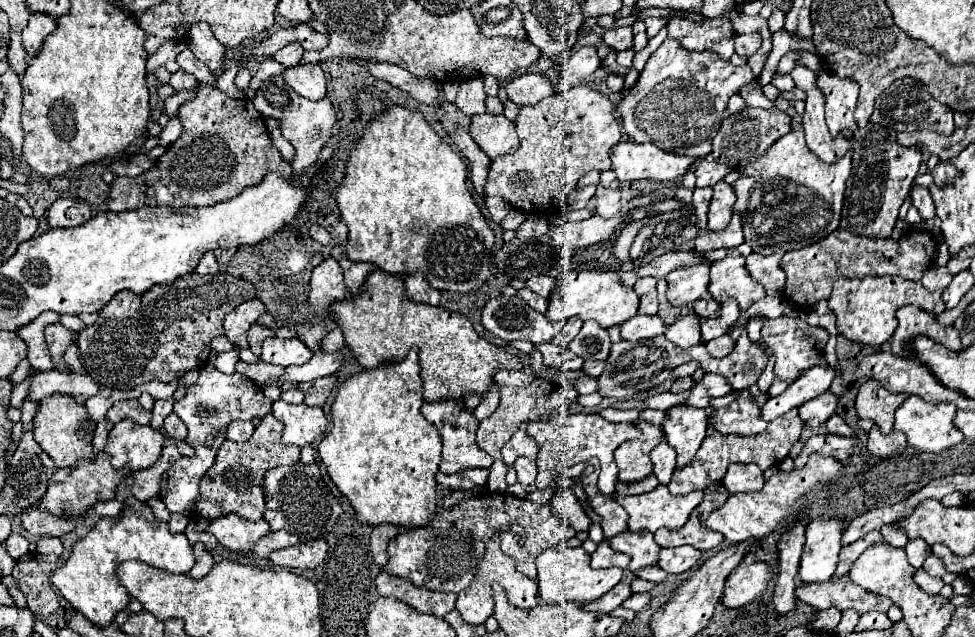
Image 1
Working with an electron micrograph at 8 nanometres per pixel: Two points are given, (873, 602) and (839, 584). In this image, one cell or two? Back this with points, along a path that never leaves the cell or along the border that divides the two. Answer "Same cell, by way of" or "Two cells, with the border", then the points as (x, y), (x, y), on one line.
Same cell, by way of (848, 584)

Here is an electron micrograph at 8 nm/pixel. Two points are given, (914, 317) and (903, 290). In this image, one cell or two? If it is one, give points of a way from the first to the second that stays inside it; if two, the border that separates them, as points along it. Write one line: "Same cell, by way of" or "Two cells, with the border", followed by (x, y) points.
Two cells, with the border (891, 339), (896, 330), (897, 317), (895, 314), (899, 308), (908, 305), (918, 306), (927, 312), (937, 315)

